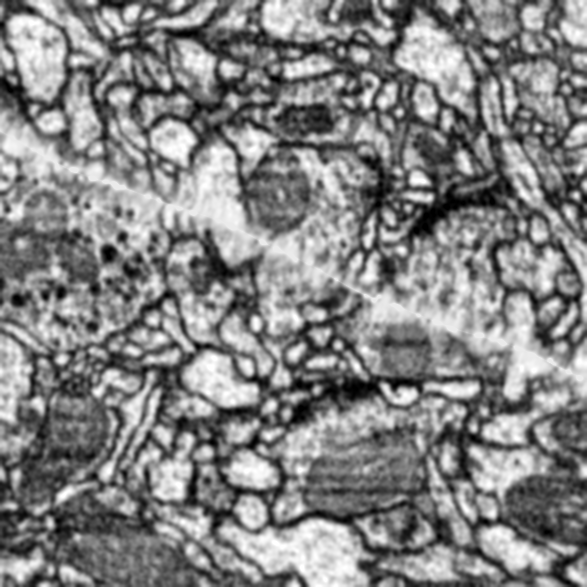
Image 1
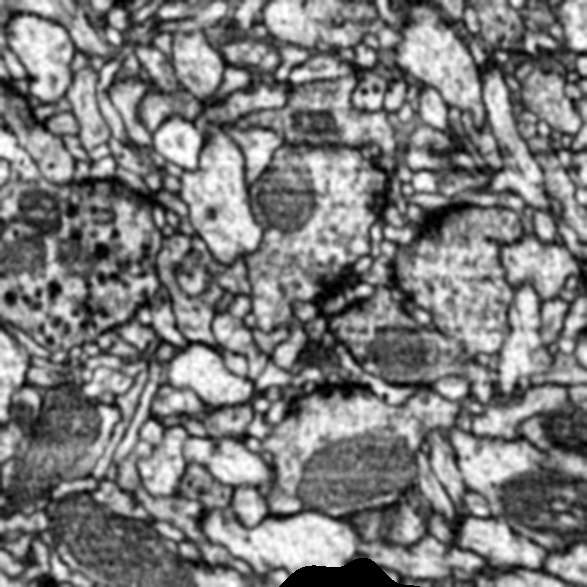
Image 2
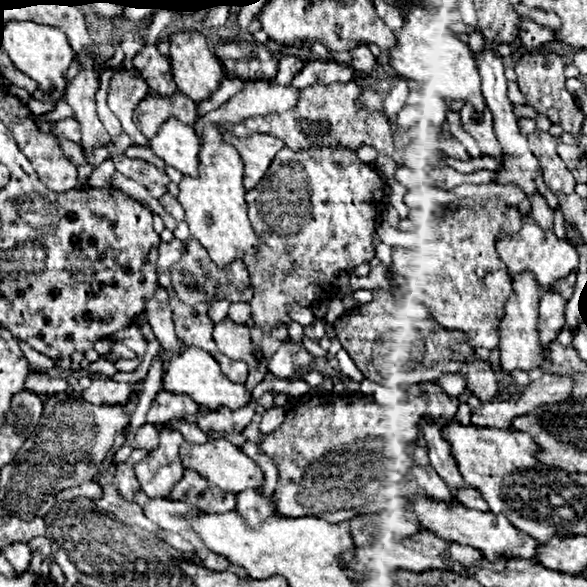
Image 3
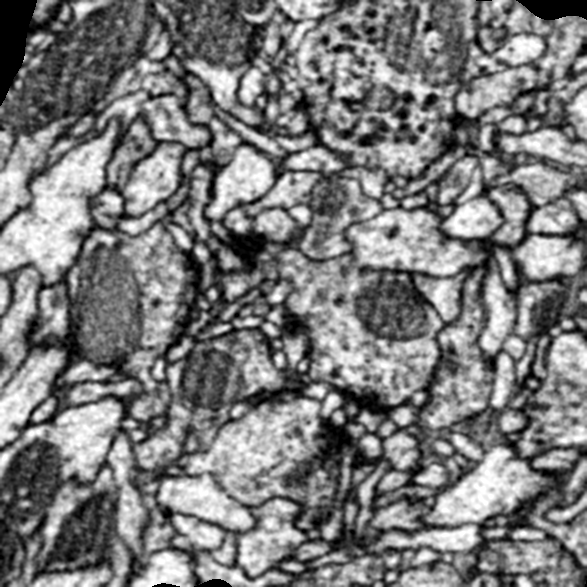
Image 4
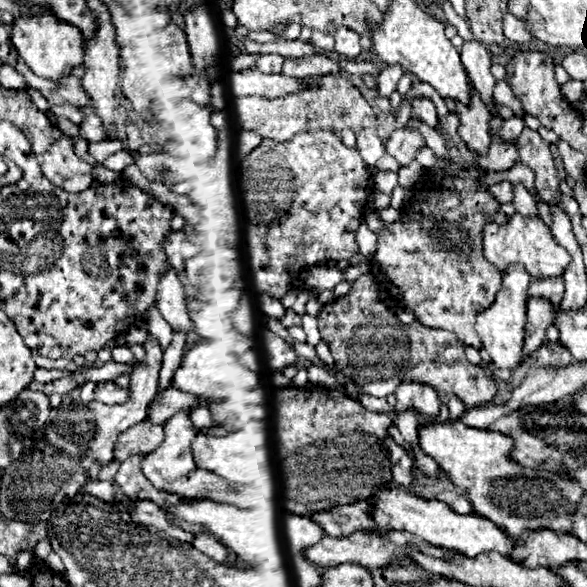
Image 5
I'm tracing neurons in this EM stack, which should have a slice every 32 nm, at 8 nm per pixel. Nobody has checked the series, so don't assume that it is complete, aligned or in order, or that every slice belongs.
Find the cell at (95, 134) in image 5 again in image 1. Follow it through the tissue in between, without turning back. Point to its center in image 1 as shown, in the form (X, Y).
(51, 121)

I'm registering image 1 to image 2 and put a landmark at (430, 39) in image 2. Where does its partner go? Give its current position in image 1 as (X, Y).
(423, 36)

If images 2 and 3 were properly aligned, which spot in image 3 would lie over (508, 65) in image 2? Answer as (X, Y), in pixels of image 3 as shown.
(508, 59)

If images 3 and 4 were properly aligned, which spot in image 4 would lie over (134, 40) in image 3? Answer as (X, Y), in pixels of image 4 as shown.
(585, 206)

